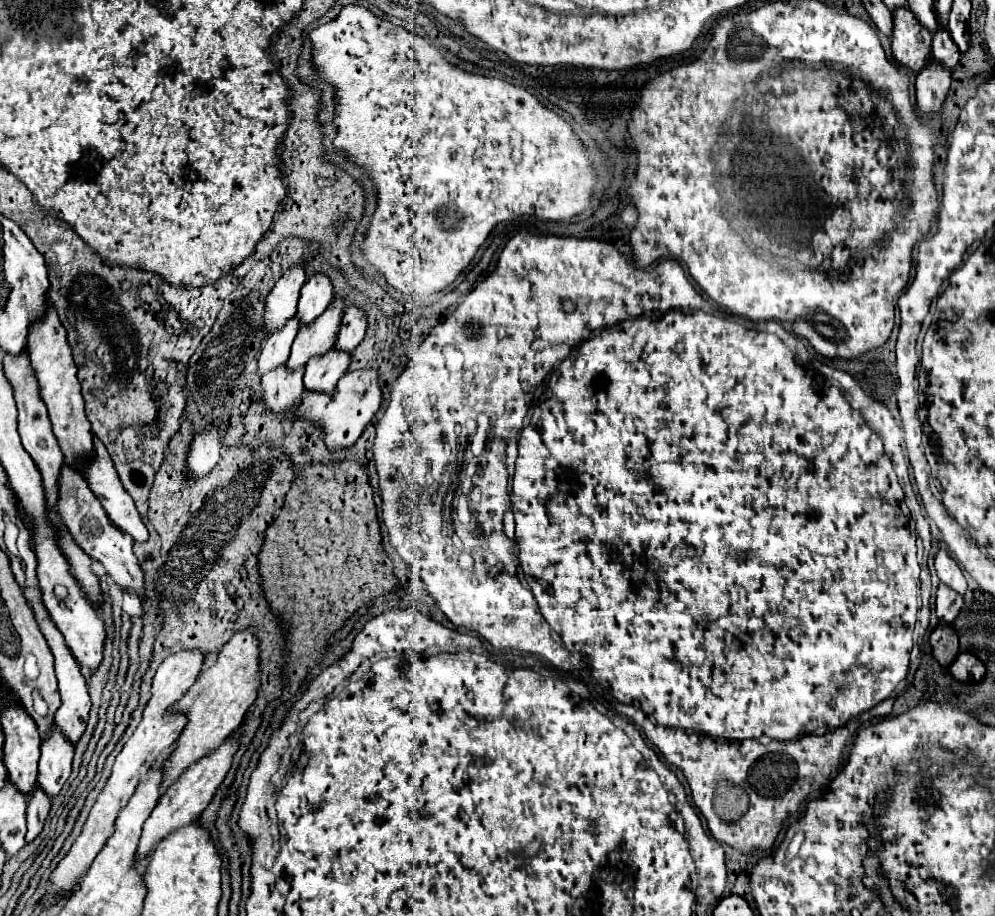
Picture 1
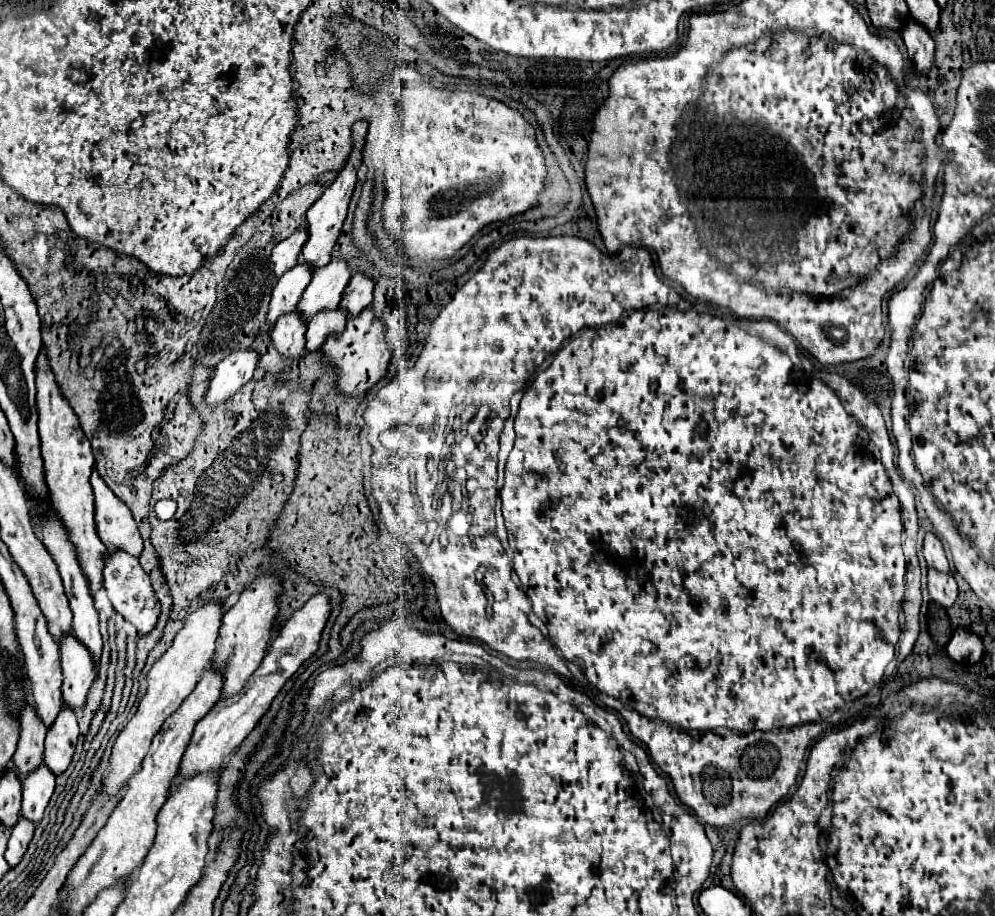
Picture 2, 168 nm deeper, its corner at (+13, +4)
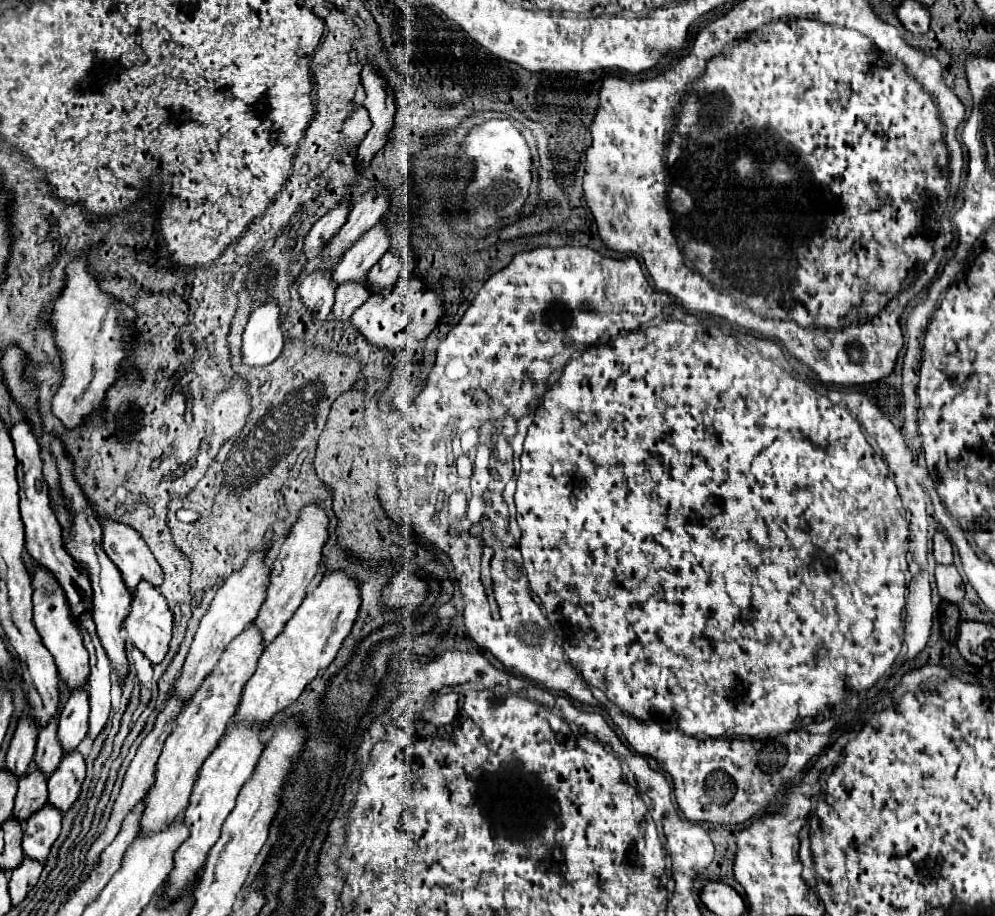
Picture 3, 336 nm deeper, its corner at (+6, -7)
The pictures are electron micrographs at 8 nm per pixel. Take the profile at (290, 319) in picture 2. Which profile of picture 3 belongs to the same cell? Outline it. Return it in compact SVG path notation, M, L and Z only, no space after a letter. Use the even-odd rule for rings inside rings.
M313 273L305 277L299 285L299 299L307 313L313 313L315 323L323 323L333 307L335 301L335 285L329 273Z

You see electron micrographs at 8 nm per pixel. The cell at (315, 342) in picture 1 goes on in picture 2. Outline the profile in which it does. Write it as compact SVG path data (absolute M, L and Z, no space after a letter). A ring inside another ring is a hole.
M332 256L326 266L318 268L298 304L302 306L306 320L310 320L318 310L338 306L342 300L342 290L350 282L350 276L352 272L348 268L348 262L338 256Z

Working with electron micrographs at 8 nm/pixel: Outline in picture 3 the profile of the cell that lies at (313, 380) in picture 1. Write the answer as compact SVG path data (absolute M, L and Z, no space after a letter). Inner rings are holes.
M351 283L351 285L341 285L335 293L335 305L333 305L333 319L335 321L347 321L361 303L369 299L365 283Z

